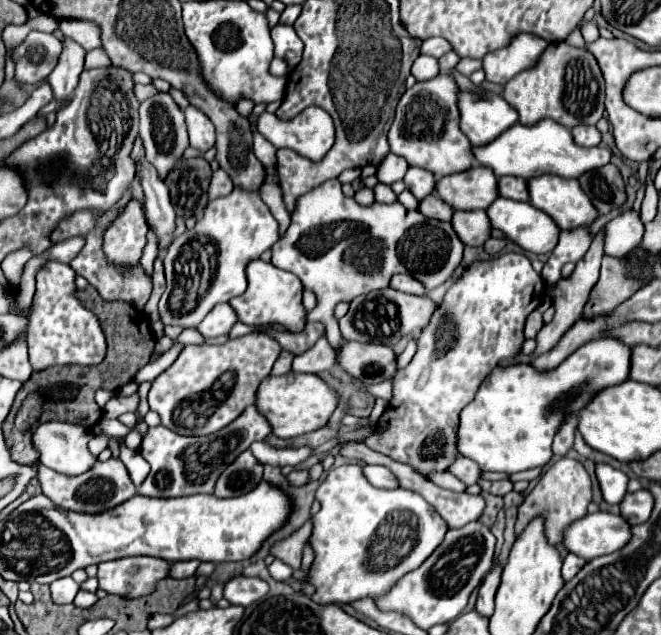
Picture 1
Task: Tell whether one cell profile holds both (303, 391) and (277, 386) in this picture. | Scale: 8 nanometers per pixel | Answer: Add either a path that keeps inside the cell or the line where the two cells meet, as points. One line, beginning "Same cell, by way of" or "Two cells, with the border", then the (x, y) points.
Same cell, by way of (288, 393)

